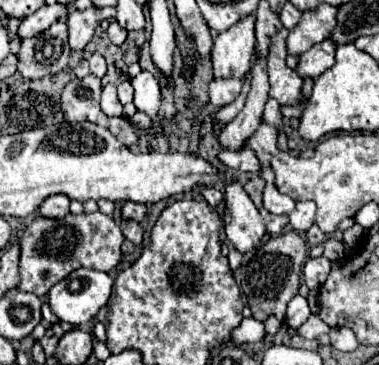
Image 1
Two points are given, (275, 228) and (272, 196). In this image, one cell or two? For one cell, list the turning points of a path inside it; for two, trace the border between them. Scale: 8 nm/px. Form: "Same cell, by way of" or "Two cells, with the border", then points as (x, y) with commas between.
Two cells, with the border (263, 203), (263, 207), (266, 208), (266, 210), (268, 210), (268, 212), (271, 212), (272, 214), (289, 215)

